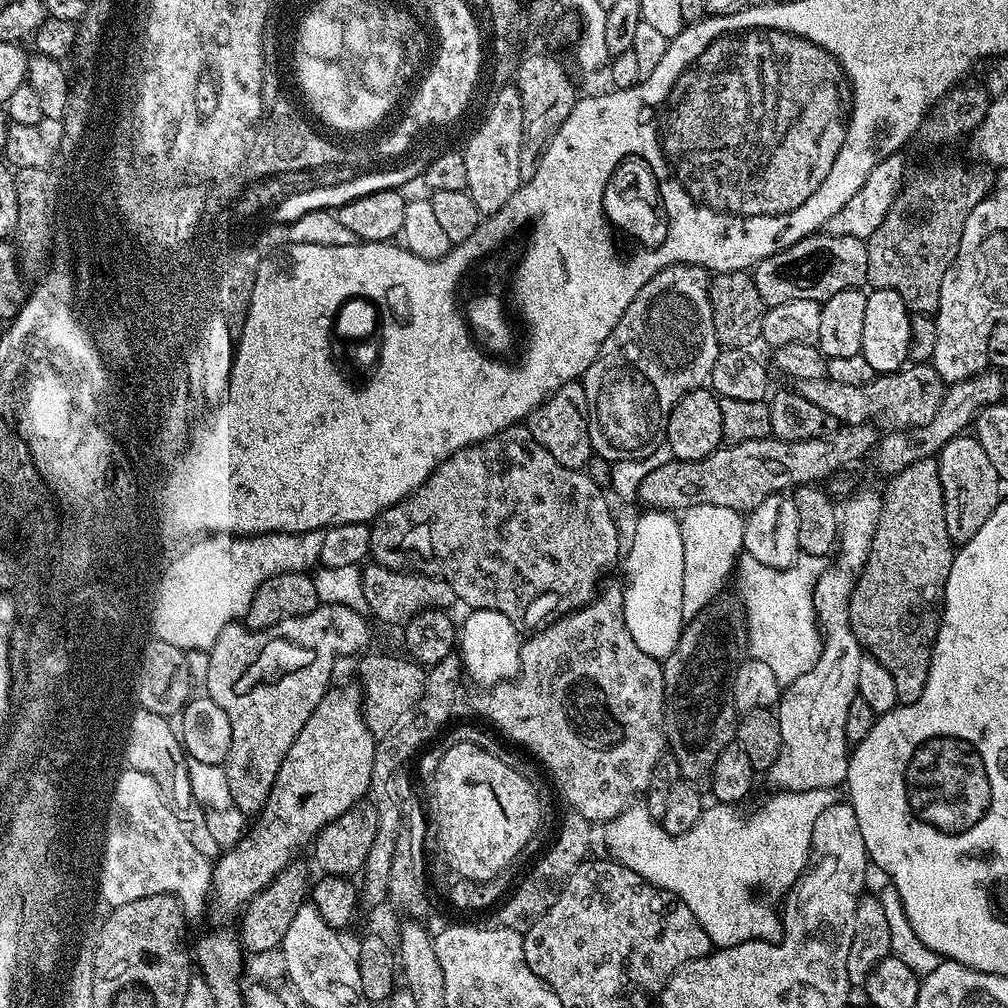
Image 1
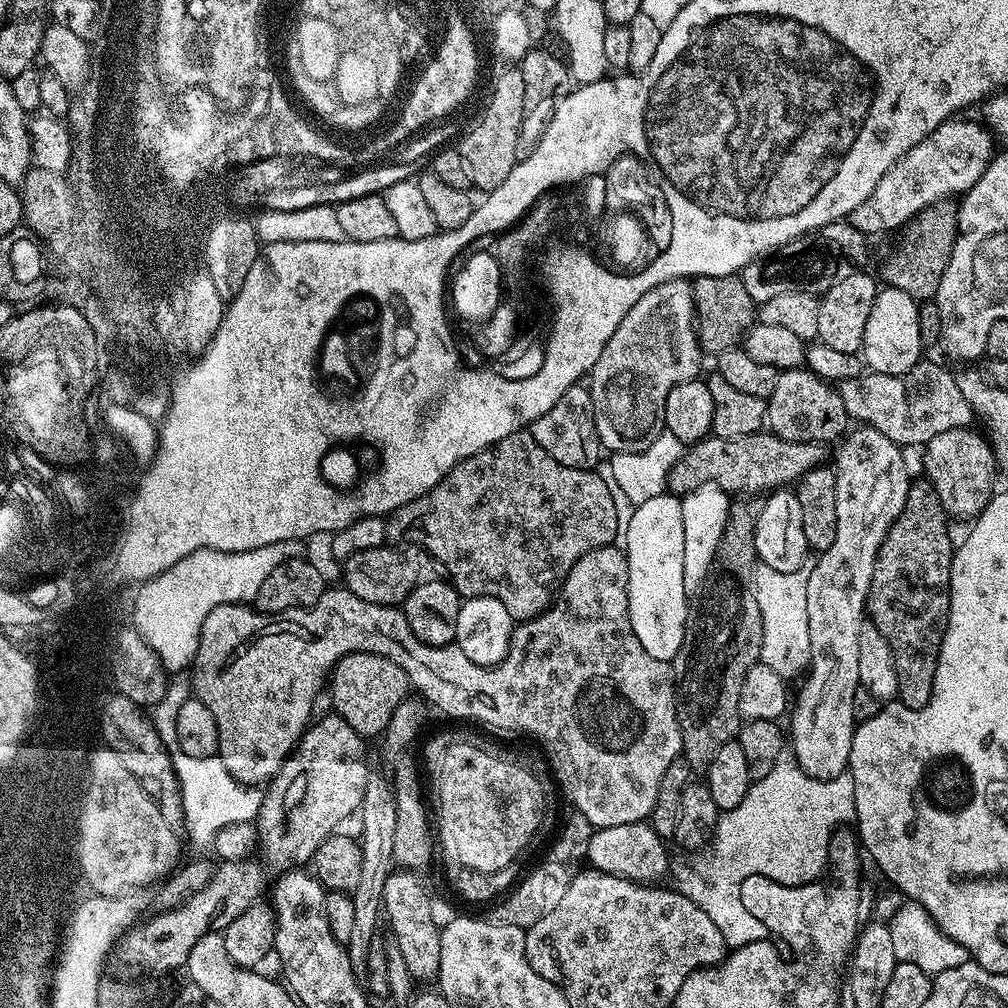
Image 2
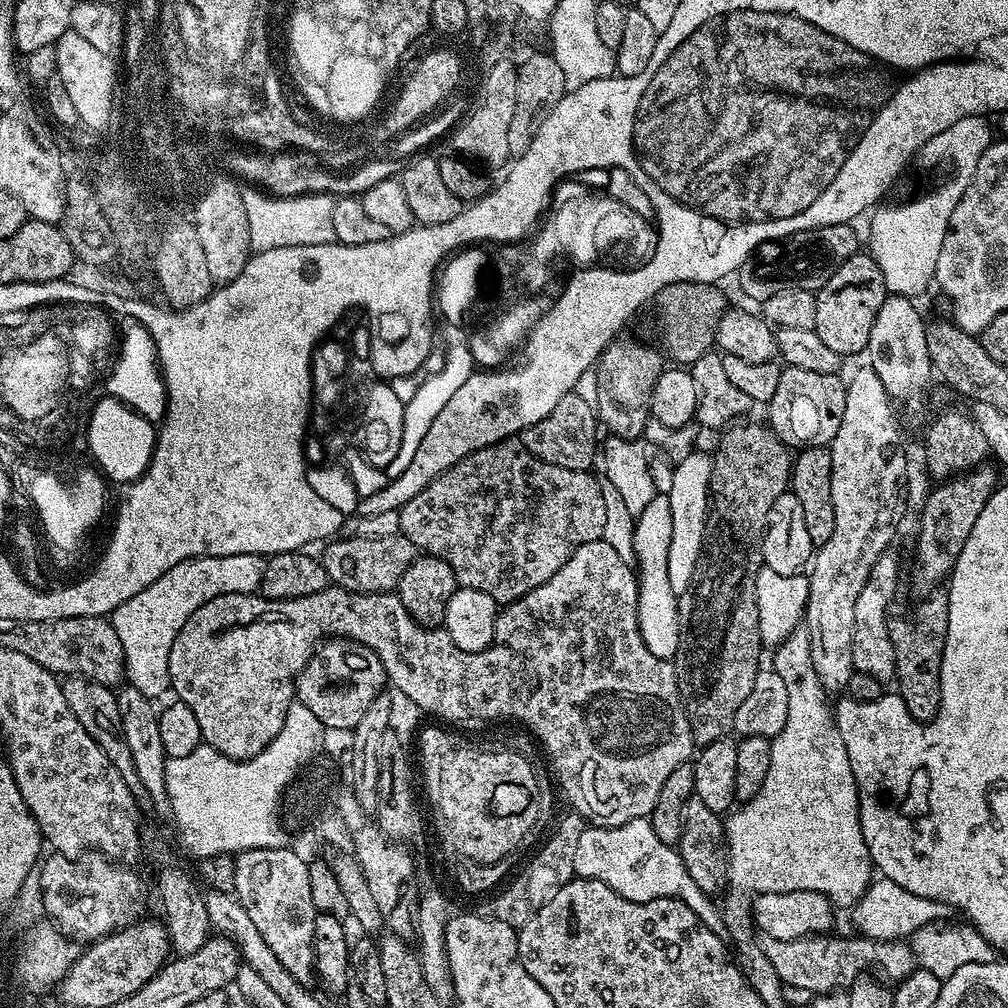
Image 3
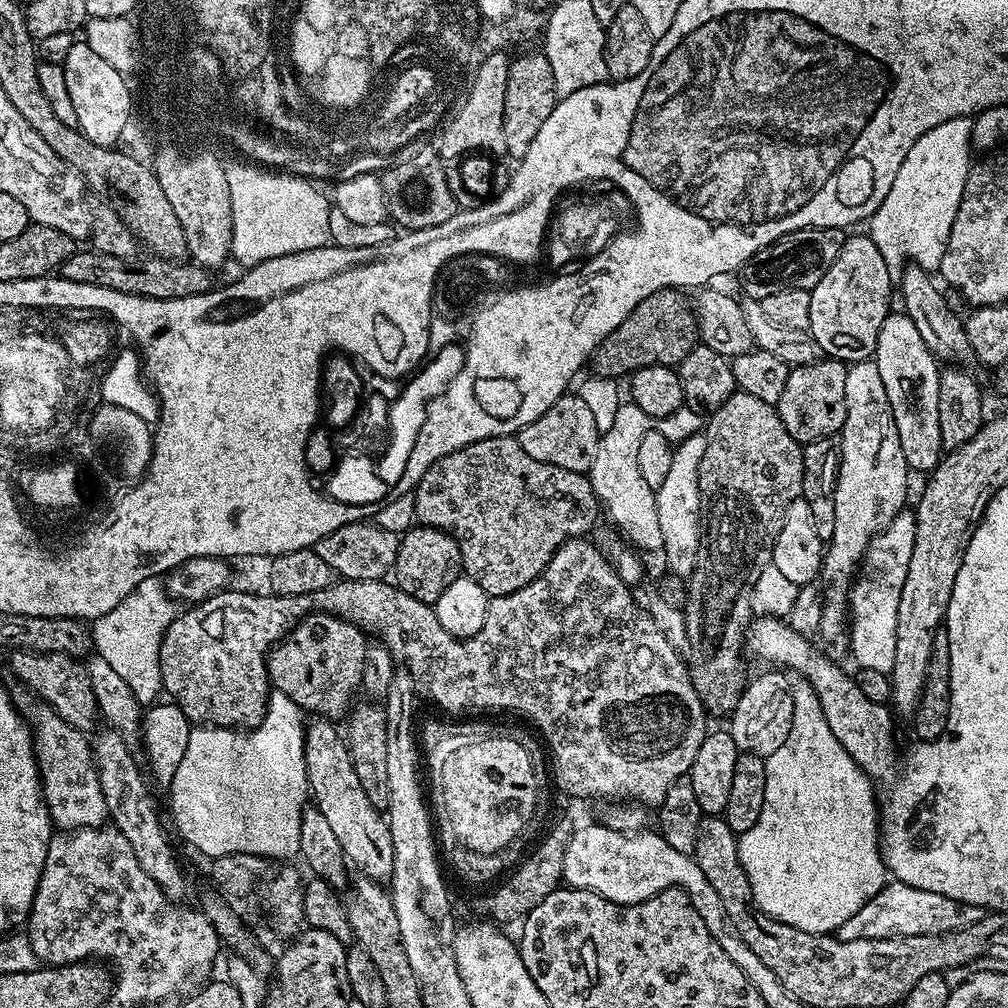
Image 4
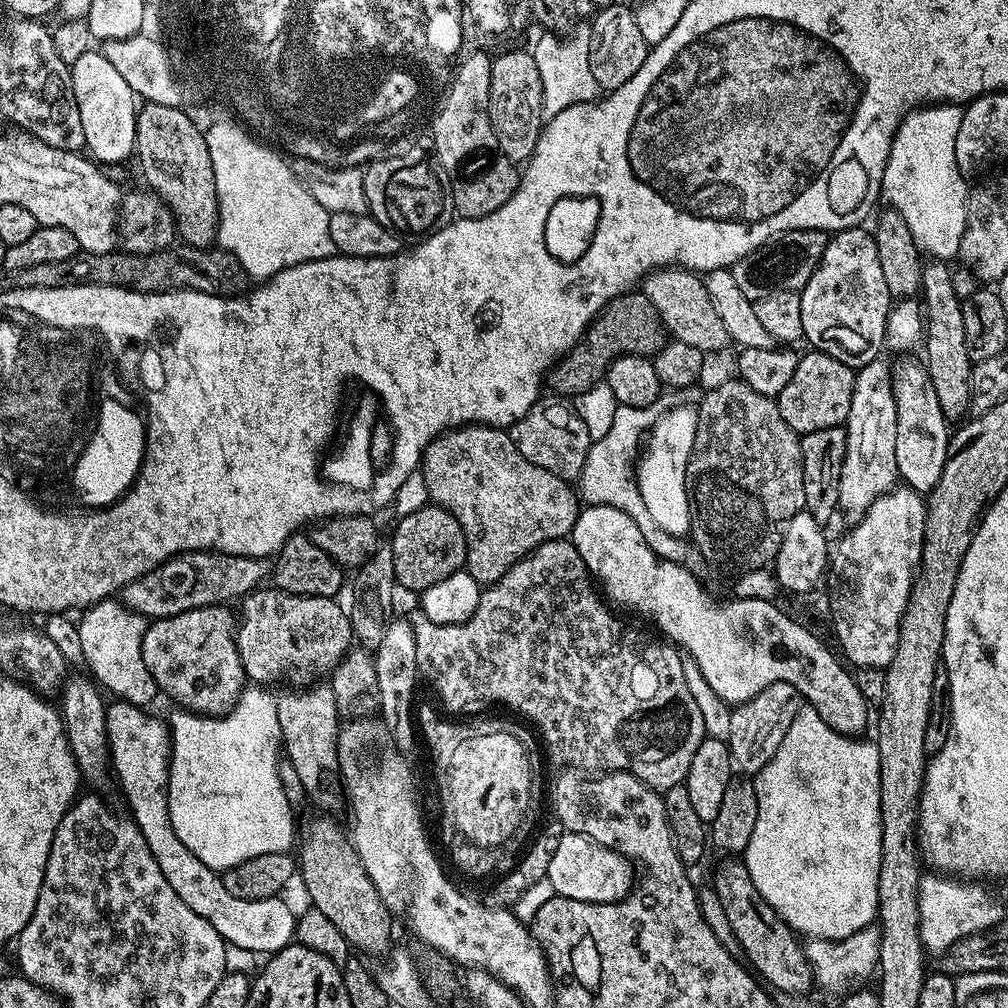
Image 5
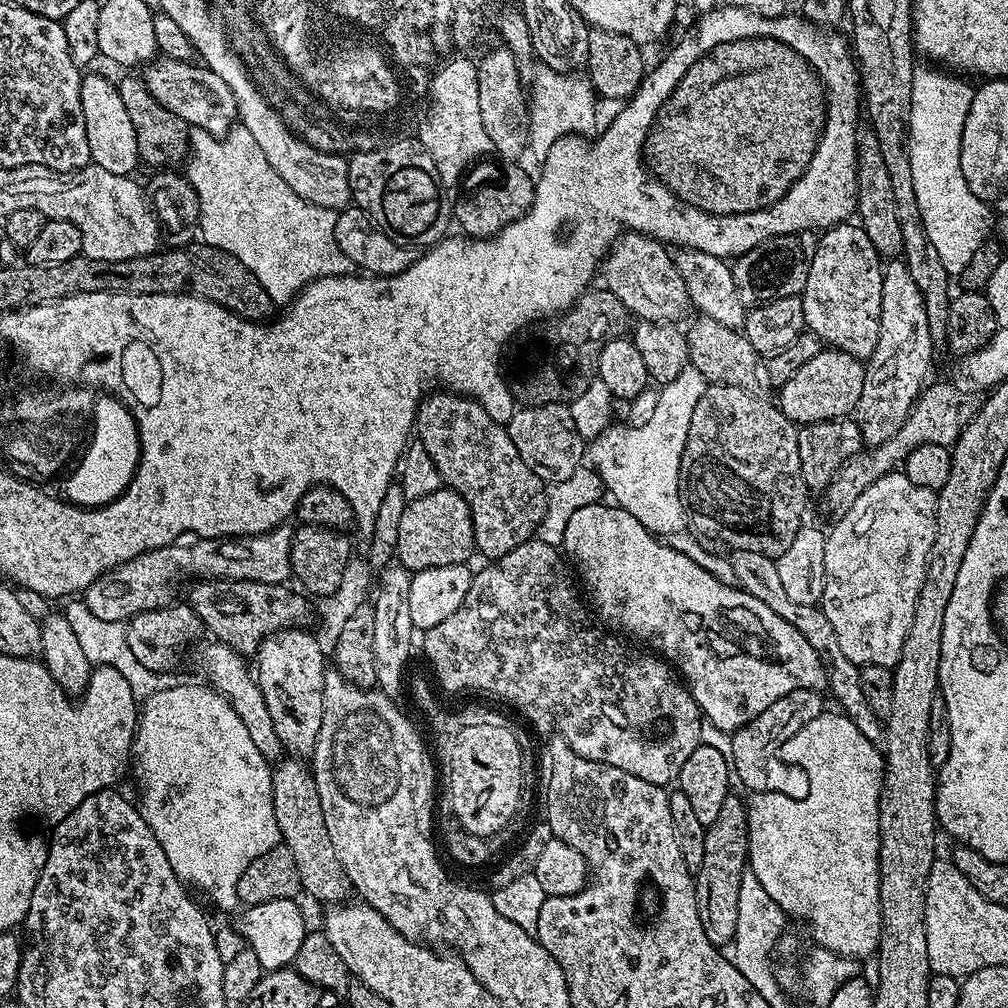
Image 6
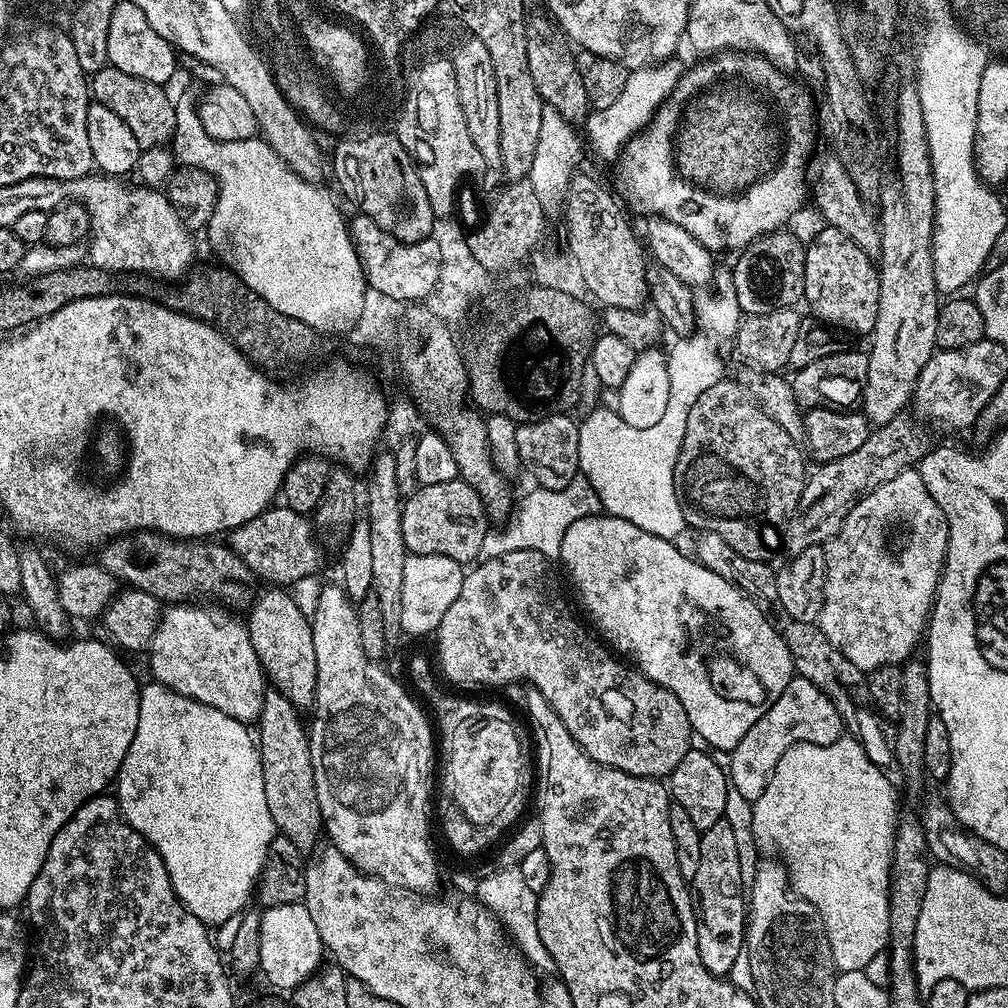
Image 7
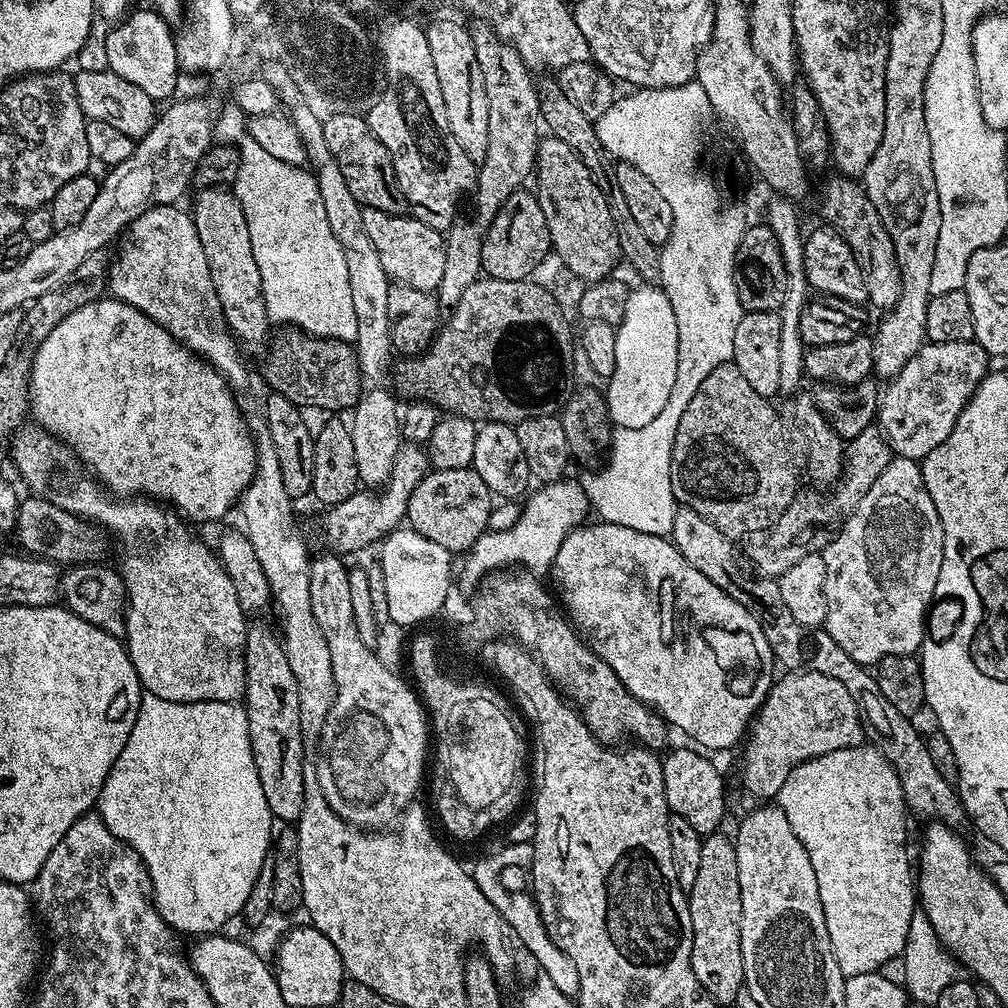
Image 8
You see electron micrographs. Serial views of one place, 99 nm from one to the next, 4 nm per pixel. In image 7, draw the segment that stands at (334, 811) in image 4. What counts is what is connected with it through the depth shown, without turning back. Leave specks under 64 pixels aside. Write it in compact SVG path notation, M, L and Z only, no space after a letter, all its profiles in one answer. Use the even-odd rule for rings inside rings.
M268 586L265 589L250 604L252 613L246 619L250 642L254 642L267 683L281 692L297 710L311 709L315 705L317 686L312 623L302 614L299 603L284 593L287 591L283 587Z

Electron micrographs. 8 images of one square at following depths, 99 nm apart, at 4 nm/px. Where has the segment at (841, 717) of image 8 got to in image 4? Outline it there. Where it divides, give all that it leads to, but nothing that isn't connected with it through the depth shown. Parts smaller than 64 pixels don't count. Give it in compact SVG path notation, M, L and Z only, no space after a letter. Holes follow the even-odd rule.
M768 670L761 676L747 681L744 693L740 695L738 706L730 713L730 731L736 747L743 752L766 758L786 742L786 734L790 734L790 722L794 714L794 698L792 697L792 680L783 671Z

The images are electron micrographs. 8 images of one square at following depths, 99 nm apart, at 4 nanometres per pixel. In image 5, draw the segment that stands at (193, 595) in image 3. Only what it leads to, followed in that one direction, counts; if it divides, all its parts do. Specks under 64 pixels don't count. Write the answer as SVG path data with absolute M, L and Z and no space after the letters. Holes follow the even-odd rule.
M109 598L99 600L97 604L83 609L81 619L77 623L78 635L82 638L82 654L97 685L101 689L109 688L113 697L131 704L148 706L158 689L150 670L146 670L146 662L142 658L142 638L148 629L149 621L138 613L125 608L123 603Z

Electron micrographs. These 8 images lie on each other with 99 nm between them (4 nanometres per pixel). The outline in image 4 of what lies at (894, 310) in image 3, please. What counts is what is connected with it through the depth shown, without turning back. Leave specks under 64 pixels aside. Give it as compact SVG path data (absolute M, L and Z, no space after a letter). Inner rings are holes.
M890 314L882 322L874 363L878 366L878 374L882 374L882 386L886 386L886 398L890 398L890 410L898 426L902 454L906 458L909 469L913 473L931 473L942 456L942 430L938 430L938 382L941 365L926 346L926 342L922 342L922 334L918 334L914 322L910 322L910 318L903 314L897 316Z

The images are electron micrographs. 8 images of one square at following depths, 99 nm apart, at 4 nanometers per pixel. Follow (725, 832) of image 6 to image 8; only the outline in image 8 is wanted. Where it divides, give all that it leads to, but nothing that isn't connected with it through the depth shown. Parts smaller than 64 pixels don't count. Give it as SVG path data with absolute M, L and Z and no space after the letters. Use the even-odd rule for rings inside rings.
M717 830L702 839L702 859L694 886L686 895L690 922L692 923L692 969L700 987L717 1005L728 1004L744 988L744 967L742 966L742 886L738 886L738 854L731 835L723 836Z

